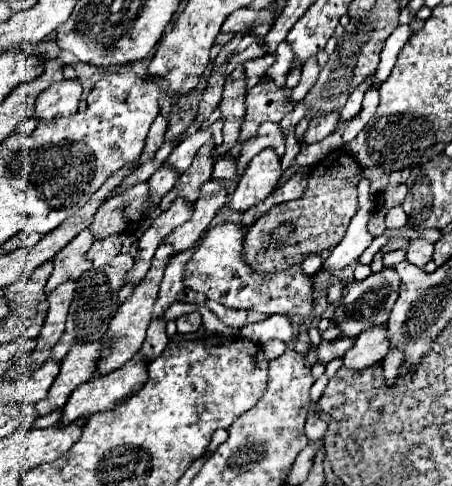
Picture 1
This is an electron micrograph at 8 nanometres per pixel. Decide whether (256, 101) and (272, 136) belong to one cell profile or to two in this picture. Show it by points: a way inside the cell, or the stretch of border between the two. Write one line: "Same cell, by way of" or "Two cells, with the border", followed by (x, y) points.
Two cells, with the border (240, 145), (244, 144), (245, 140), (256, 136), (262, 123), (266, 121), (279, 122)

